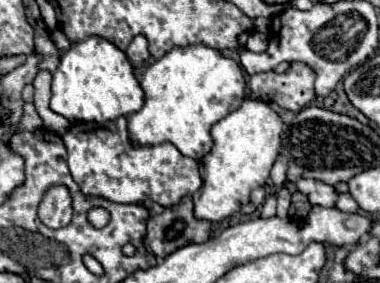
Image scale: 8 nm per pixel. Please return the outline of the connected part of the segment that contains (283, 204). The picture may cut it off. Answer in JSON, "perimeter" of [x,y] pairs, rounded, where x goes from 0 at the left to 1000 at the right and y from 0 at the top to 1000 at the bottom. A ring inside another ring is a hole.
{"perimeter":[[[745,654],[745,661],[729,675],[729,767],[755,767],[761,724],[766,724],[766,682],[761,682],[761,668]]]}

